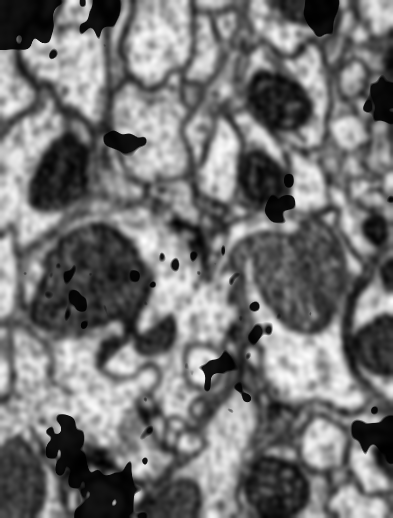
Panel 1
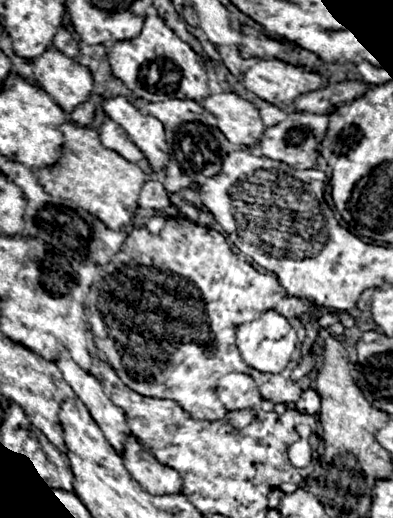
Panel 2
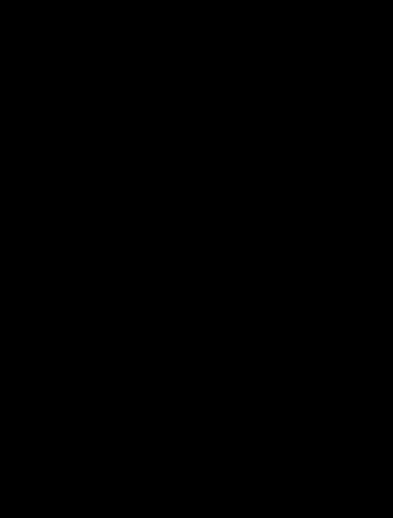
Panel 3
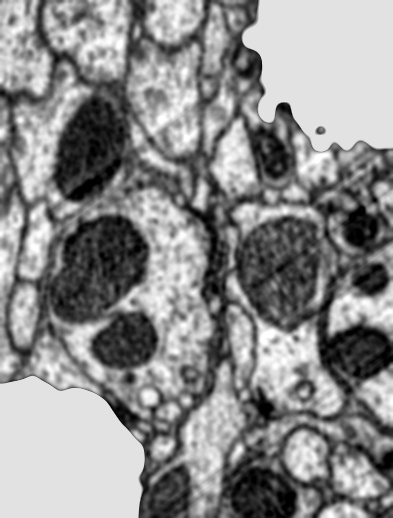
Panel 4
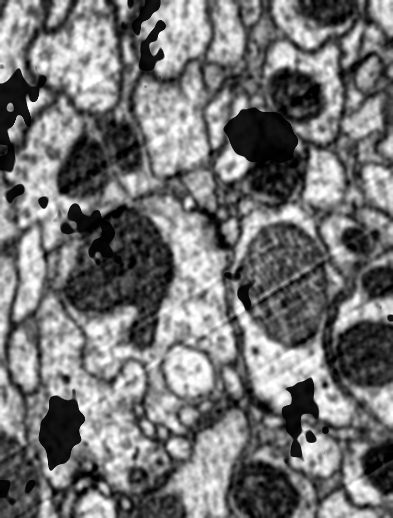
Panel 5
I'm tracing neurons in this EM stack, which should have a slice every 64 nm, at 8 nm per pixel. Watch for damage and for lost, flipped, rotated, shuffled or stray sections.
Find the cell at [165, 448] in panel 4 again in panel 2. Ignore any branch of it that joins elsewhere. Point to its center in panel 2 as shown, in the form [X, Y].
[309, 403]

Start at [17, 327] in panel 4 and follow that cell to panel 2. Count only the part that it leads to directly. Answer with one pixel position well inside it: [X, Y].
[144, 467]

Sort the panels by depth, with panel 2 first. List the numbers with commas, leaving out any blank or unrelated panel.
2, 5, 1, 4

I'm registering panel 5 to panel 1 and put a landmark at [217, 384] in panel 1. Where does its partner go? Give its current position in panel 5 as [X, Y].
[204, 391]

